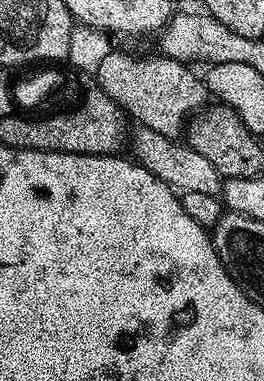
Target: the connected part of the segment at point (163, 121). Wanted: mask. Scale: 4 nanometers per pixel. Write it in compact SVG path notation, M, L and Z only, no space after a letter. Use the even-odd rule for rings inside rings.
M111 51L107 59L99 63L95 85L111 95L122 114L133 116L140 128L177 139L182 136L190 118L210 104L211 96L204 80L198 75L196 77L186 62L164 55L156 56L132 57L129 53Z

